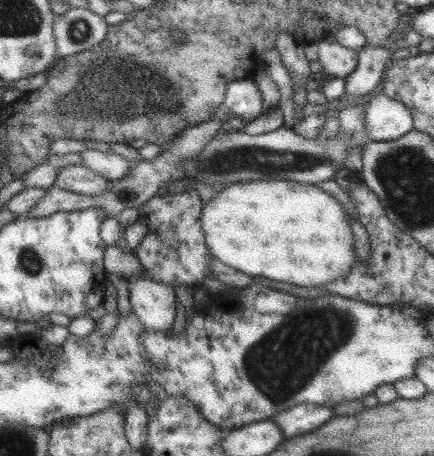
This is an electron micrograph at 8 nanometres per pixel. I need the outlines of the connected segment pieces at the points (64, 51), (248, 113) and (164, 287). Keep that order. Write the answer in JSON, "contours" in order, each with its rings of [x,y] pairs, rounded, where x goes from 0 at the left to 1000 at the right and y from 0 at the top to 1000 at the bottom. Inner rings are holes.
{"contours":[[[[159,20],[147,31],[127,33],[122,75],[136,127],[171,123],[217,105],[235,92],[256,57],[214,24]]],[[[576,167],[523,184],[514,228],[535,257],[551,257],[562,272],[608,250],[597,189]]],[[[304,612],[295,660],[327,711],[355,726],[396,719],[410,658],[396,625],[355,612]]]]}

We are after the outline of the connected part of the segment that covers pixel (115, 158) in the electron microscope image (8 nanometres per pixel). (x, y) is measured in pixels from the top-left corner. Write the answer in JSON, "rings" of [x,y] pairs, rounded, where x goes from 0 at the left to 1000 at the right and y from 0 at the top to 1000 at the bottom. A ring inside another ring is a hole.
{"rings":[[[198,327],[182,338],[191,351],[191,364],[253,397],[286,390],[311,360],[311,355],[300,355],[253,331],[235,333]]]}

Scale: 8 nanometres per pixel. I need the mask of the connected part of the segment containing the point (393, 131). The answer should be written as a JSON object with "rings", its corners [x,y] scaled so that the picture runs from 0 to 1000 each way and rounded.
{"rings":[[[869,200],[841,230],[848,311],[912,307],[954,283],[952,248],[931,226]]]}

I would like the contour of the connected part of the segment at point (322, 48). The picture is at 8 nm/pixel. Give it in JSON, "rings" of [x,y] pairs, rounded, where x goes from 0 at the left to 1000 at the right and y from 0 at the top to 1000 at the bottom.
{"rings":[[[747,79],[728,94],[735,118],[730,134],[744,145],[747,160],[797,171],[825,145],[827,112],[788,101],[770,79]]]}

